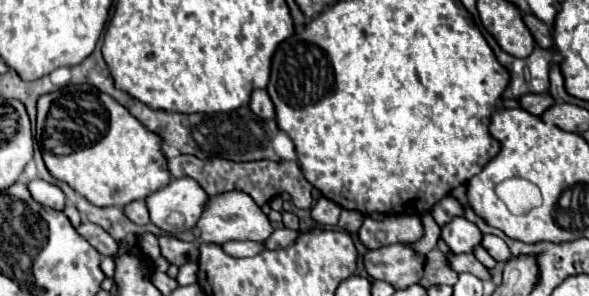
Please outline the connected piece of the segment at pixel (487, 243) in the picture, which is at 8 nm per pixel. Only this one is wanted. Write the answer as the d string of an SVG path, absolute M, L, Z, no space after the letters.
M483 235L483 249L495 259L495 261L509 261L509 257L511 257L511 251L509 251L509 247L507 247L507 243L503 241L503 239L499 239L499 237L495 237L495 235Z

